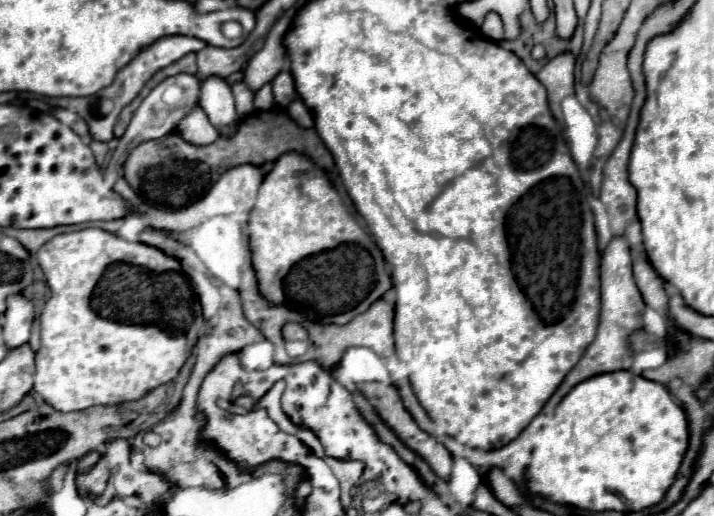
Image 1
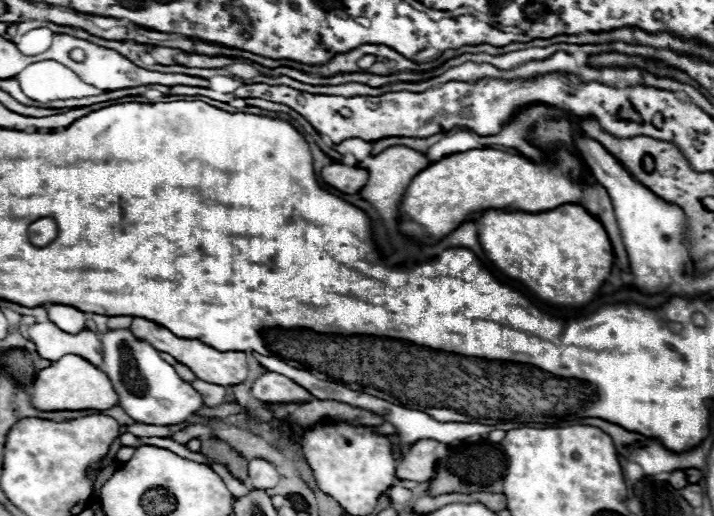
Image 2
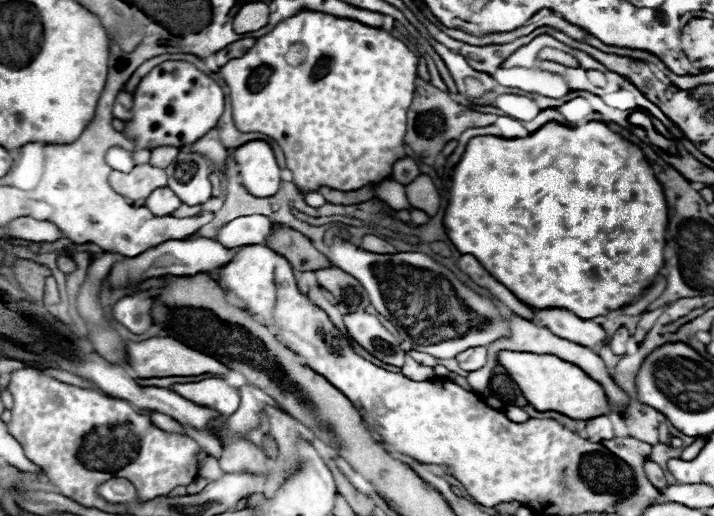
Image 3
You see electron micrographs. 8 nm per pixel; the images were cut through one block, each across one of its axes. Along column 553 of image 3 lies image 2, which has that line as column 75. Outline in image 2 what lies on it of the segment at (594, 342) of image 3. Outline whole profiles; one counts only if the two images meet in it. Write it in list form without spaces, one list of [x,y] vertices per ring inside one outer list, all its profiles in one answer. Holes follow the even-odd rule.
[[[48,304],[48,318],[64,332],[74,334],[76,330],[86,328],[86,318],[84,312],[72,308],[72,306],[64,306],[64,304]]]

